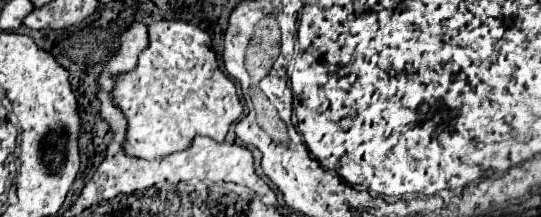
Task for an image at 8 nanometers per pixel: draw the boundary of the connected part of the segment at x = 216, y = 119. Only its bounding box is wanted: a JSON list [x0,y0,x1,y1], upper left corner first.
[111,19,243,159]

